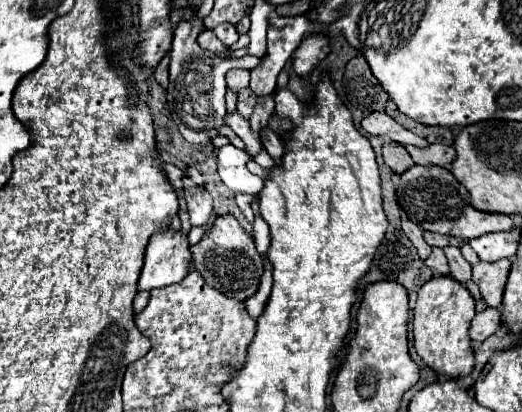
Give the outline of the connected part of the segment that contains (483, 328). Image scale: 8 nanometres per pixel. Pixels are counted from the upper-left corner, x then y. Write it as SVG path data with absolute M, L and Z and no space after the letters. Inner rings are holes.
M487 307L485 311L477 313L475 319L471 321L471 327L469 327L469 337L471 337L473 349L479 349L481 343L499 329L499 325L501 325L499 309Z

